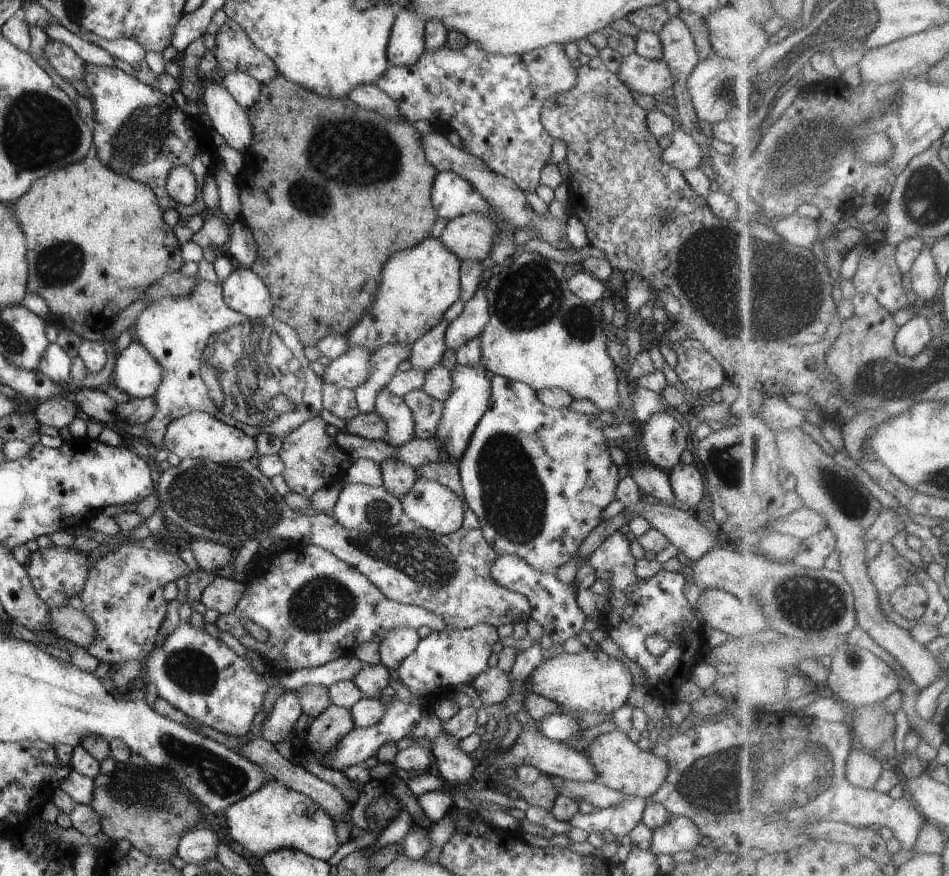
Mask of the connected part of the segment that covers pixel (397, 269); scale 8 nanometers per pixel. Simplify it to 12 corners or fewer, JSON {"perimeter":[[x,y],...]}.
{"perimeter":[[426,237],[392,254],[350,349],[411,345],[461,295],[462,260]]}

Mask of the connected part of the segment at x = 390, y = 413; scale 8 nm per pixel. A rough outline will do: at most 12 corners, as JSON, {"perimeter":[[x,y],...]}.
{"perimeter":[[382,388],[375,410],[386,420],[385,444],[415,439],[414,416],[403,398]]}

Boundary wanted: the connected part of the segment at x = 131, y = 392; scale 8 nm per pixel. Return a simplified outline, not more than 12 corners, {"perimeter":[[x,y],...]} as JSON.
{"perimeter":[[133,341],[116,356],[113,385],[154,397],[162,366]]}

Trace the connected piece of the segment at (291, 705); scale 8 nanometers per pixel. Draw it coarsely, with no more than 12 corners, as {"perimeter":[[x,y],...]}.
{"perimeter":[[283,692],[262,724],[262,739],[294,737],[300,698]]}

